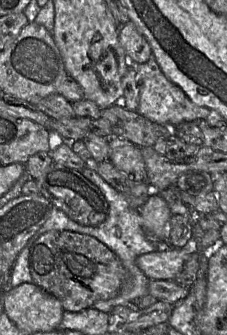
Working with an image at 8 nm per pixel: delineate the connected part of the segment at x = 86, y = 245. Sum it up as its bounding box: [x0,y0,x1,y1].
[29,230,126,312]

